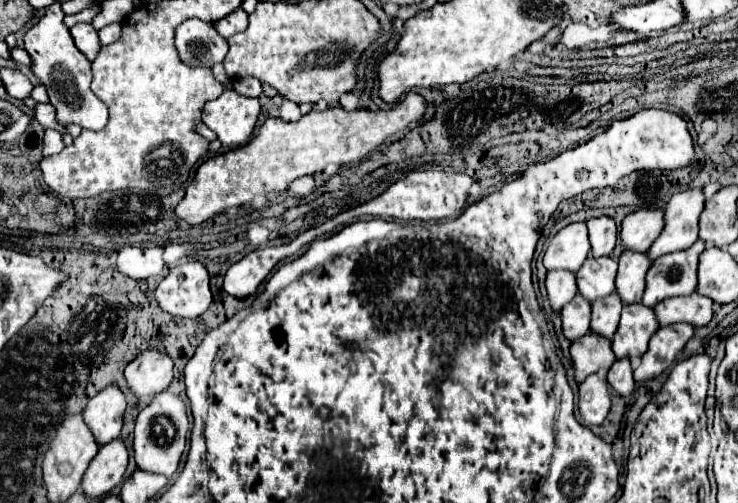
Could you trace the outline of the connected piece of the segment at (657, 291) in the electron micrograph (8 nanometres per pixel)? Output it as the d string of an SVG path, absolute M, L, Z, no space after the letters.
M698 239L690 249L658 257L646 273L646 291L642 303L646 307L654 307L668 297L694 293L698 285L698 257L704 247L704 241Z

